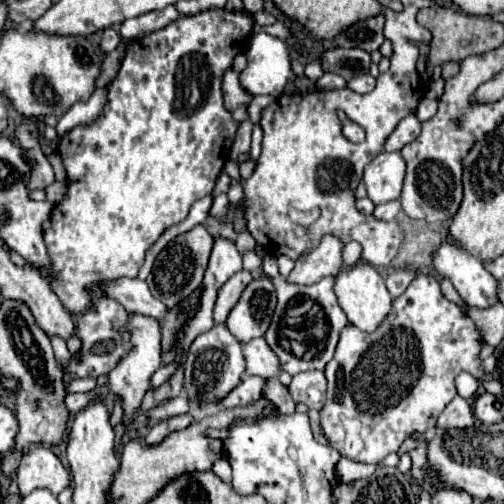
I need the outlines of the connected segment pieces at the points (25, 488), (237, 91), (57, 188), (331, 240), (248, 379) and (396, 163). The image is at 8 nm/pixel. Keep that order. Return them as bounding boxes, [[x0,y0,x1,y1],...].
[[16,446,70,496],[222,68,252,112],[46,182,66,204],[286,236,342,284],[222,376,266,408],[364,152,406,204]]

